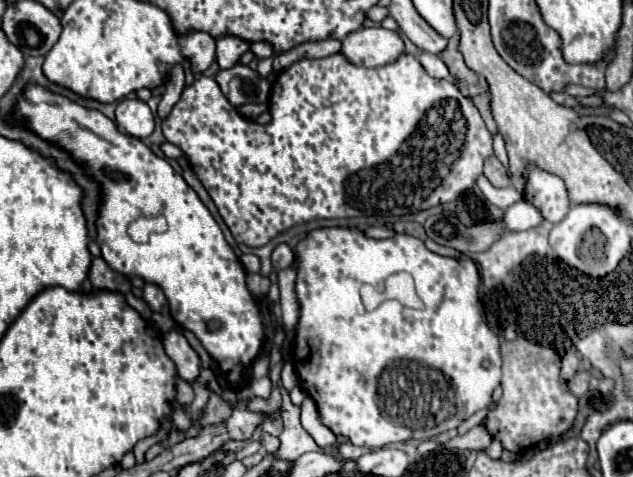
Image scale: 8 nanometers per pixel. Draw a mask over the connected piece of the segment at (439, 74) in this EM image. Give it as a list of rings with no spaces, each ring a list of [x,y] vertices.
[[[421,53],[419,55],[419,61],[421,61],[423,69],[431,77],[435,77],[435,79],[449,79],[449,69],[447,69],[447,65],[439,57],[435,57],[431,53]]]

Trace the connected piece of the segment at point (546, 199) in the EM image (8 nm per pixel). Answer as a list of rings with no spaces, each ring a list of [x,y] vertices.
[[[527,163],[525,181],[523,197],[543,213],[543,219],[559,223],[567,217],[571,199],[561,177],[539,169],[535,163]]]

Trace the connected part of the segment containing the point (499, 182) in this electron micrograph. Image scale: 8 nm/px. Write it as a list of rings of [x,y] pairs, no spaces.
[[[489,157],[485,161],[485,171],[487,179],[491,181],[493,187],[507,187],[509,185],[509,177],[507,177],[507,169],[505,165],[497,159],[497,157]]]

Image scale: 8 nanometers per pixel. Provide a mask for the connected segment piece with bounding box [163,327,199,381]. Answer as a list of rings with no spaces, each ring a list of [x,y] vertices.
[[[175,327],[163,335],[165,353],[175,361],[179,369],[179,377],[193,381],[199,375],[199,355],[193,351],[185,335]]]

